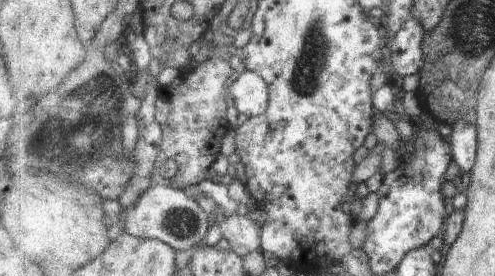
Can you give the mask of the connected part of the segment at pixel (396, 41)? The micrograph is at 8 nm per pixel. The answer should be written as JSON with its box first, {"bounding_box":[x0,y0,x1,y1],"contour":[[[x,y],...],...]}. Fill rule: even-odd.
{"bounding_box":[392,17,427,77],"contour":[[[410,17],[402,29],[392,37],[392,63],[402,77],[420,75],[425,66],[425,35],[427,29],[415,17]]]}

